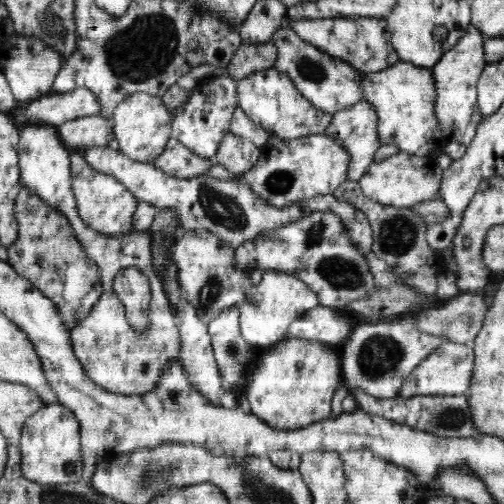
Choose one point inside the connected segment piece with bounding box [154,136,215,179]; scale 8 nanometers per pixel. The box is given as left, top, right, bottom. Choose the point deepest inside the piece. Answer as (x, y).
(177, 160)

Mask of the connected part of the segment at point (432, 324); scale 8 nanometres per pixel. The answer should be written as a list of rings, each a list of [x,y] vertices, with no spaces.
[[[461,292],[458,296],[446,300],[446,304],[440,309],[414,312],[417,328],[425,334],[441,336],[456,344],[475,341],[489,310],[483,293]]]

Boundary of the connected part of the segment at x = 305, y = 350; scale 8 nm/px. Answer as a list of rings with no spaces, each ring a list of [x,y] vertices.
[[[287,338],[269,349],[264,349],[250,372],[246,386],[246,398],[250,403],[251,414],[270,428],[296,430],[306,428],[315,422],[326,420],[332,415],[331,402],[336,389],[342,385],[340,358],[328,345],[316,340]]]

